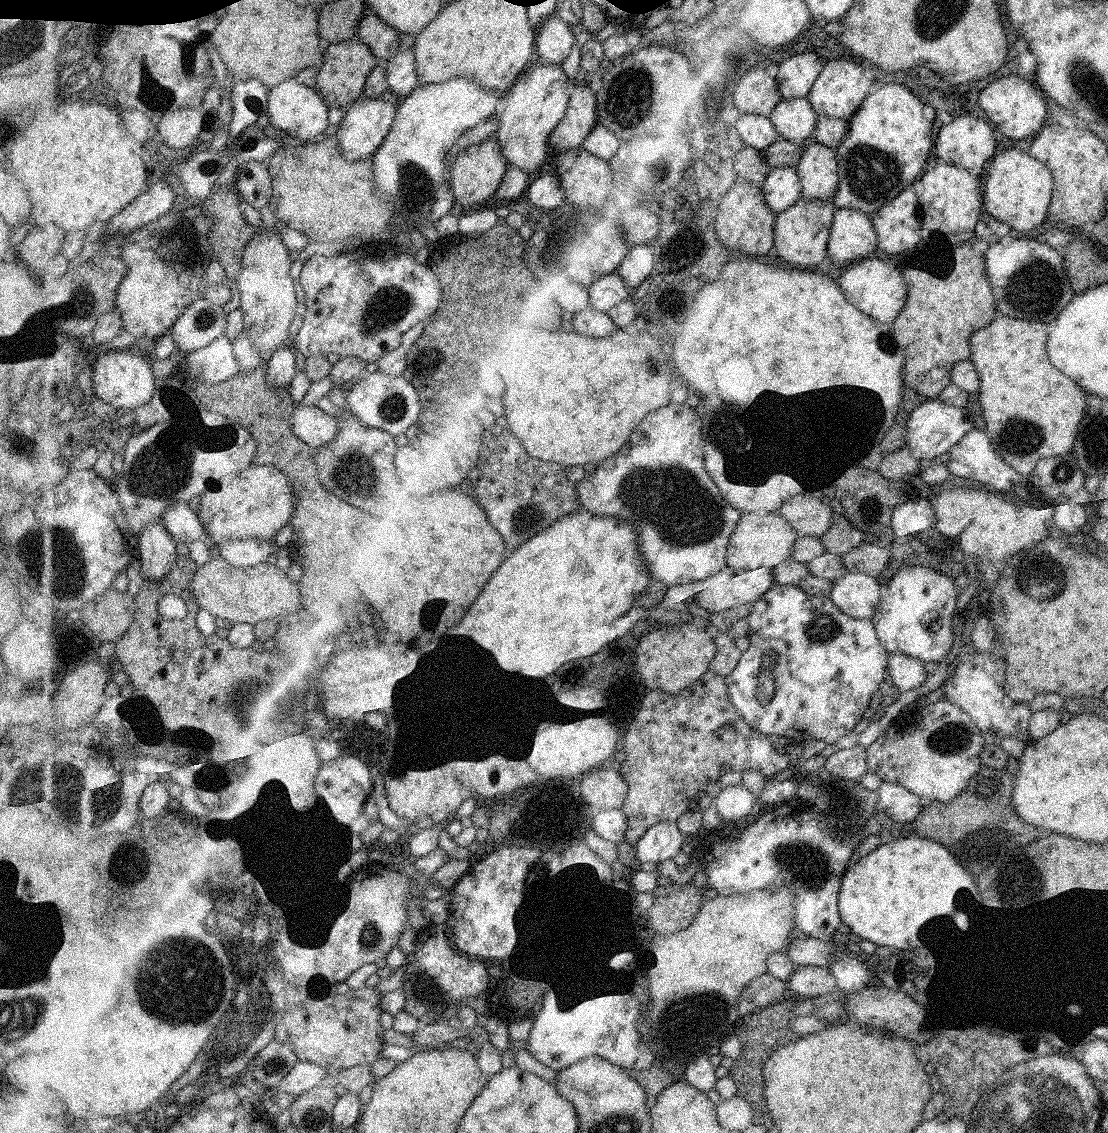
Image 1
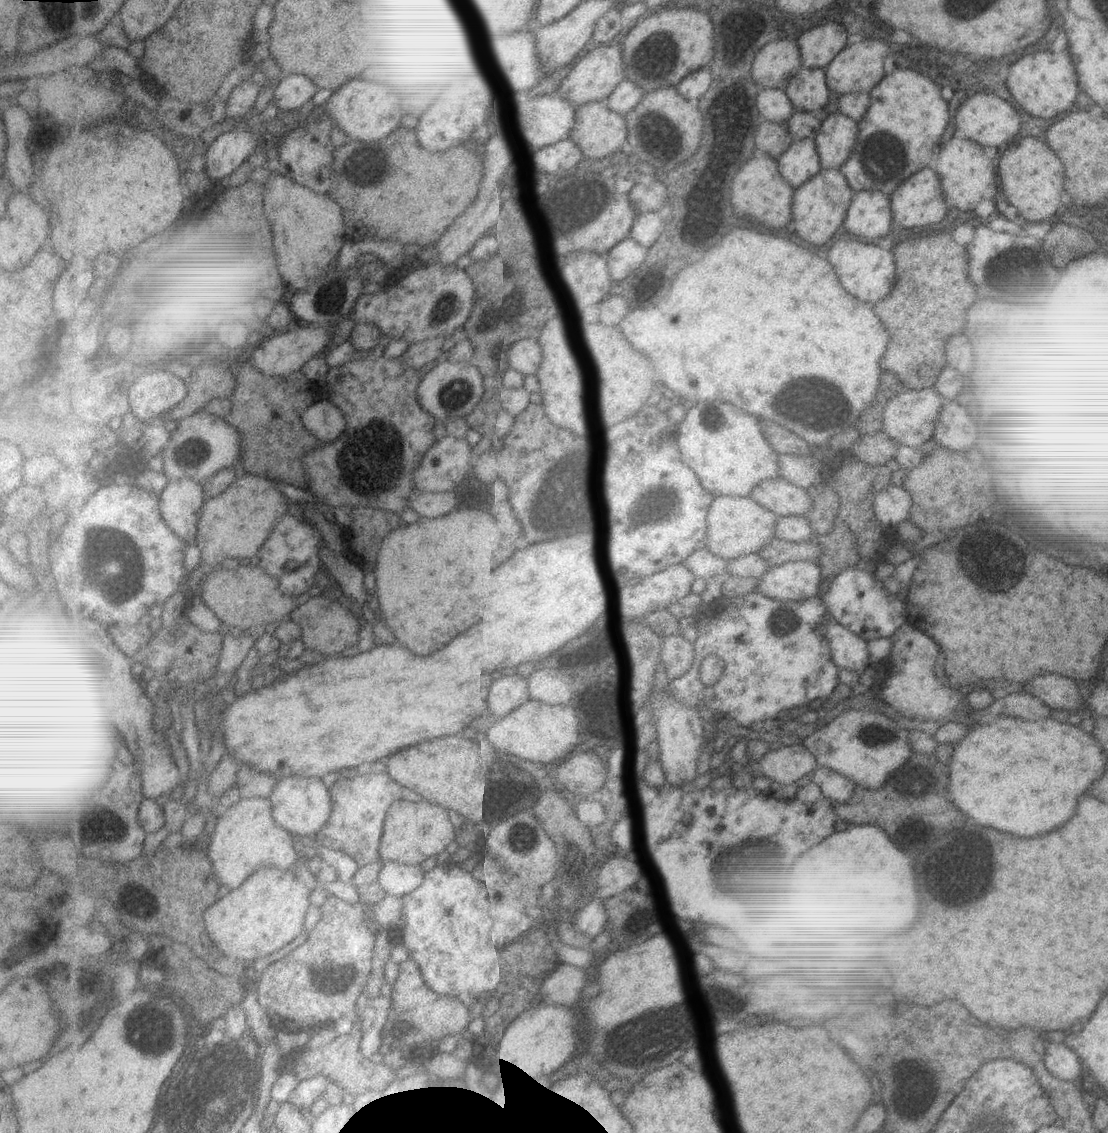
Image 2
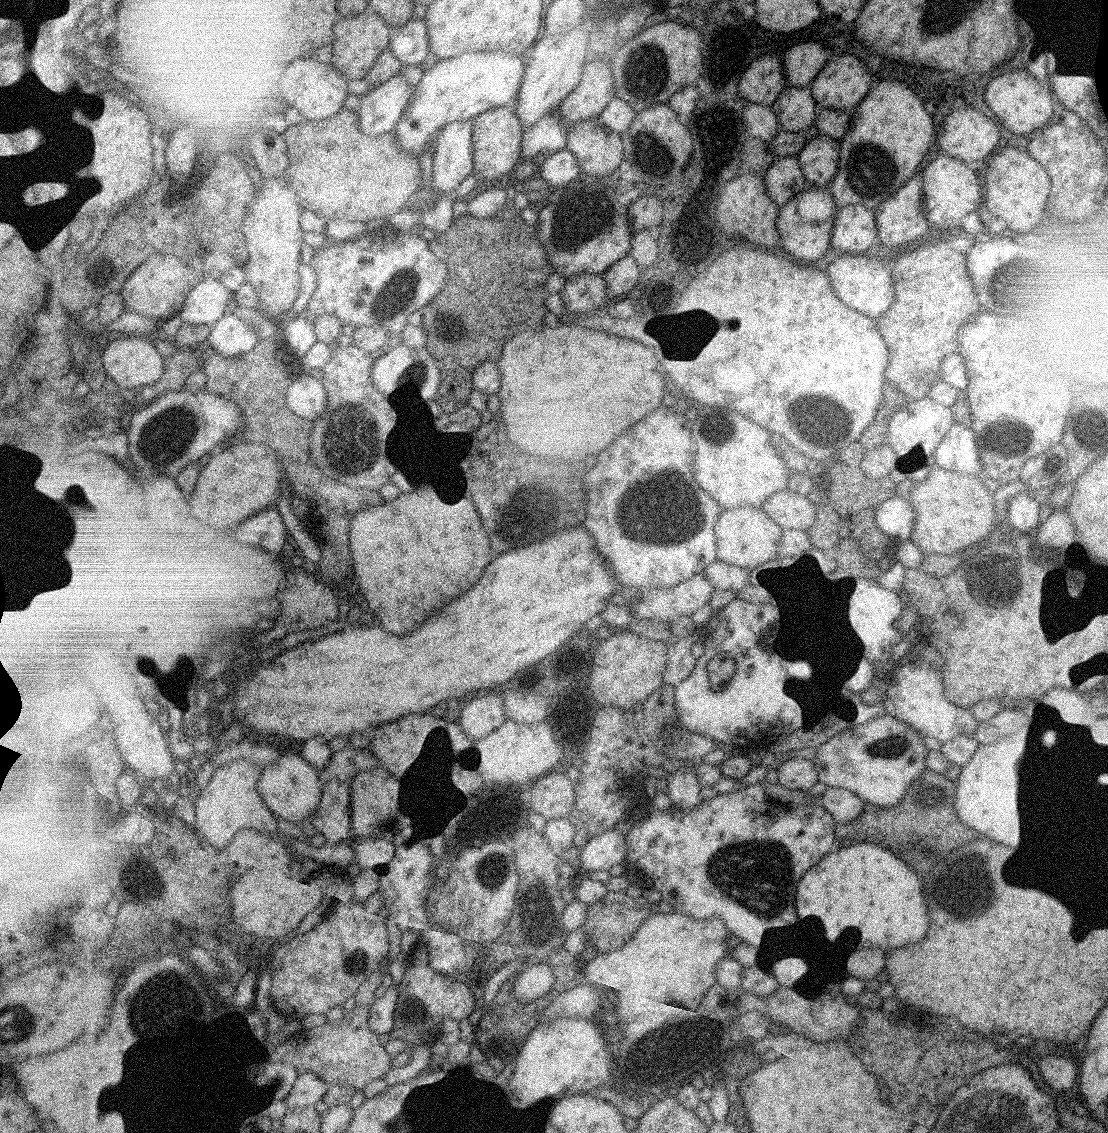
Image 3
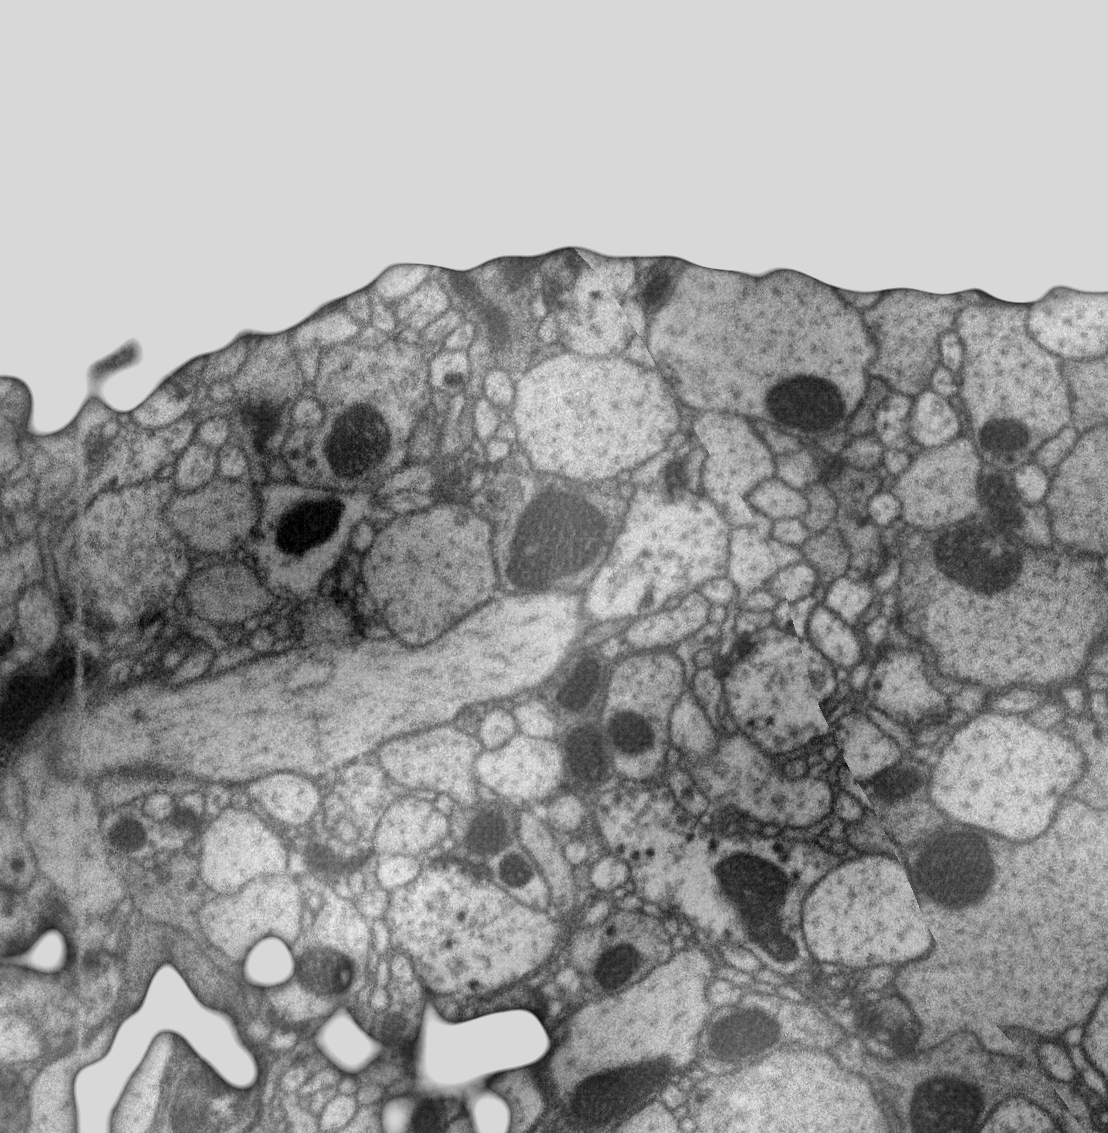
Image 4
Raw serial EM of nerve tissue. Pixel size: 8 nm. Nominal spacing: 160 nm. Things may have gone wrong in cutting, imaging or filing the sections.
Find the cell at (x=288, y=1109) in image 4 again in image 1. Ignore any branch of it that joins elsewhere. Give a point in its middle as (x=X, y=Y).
(x=313, y=1114)

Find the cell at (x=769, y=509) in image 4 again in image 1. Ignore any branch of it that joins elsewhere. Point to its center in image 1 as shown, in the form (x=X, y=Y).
(x=810, y=515)

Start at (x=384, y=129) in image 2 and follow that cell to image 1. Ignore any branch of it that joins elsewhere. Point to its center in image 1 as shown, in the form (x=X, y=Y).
(x=300, y=111)

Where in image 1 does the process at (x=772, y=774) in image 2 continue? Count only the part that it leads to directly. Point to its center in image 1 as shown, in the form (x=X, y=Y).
(x=851, y=763)

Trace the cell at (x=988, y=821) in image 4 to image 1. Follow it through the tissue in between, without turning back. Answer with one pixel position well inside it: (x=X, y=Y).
(x=1087, y=779)

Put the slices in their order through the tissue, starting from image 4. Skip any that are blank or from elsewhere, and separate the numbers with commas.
4, 2, 3, 1

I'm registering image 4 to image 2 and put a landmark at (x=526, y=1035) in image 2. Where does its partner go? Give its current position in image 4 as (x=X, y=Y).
(x=517, y=1075)

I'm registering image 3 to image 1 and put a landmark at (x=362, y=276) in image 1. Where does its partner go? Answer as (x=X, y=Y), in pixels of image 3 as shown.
(x=370, y=255)

